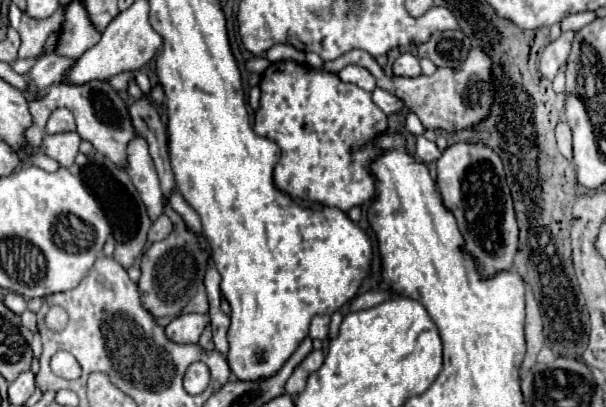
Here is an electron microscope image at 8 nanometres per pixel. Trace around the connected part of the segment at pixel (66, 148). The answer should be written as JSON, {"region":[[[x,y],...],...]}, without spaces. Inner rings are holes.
{"region":[[[62,132],[56,136],[48,136],[44,134],[44,142],[42,142],[42,150],[44,154],[48,154],[50,158],[58,160],[60,166],[70,168],[74,164],[74,158],[78,154],[78,146],[80,146],[80,136],[78,132]]]}

